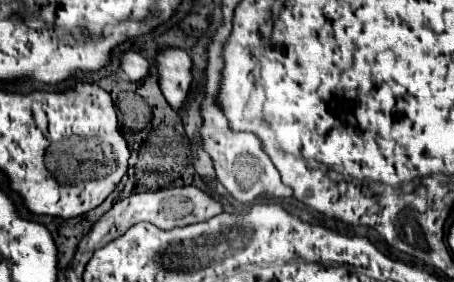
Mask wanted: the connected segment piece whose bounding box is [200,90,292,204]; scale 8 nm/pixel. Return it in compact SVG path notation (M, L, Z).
M218 90L212 92L210 98L204 100L202 104L202 118L204 118L204 126L200 128L202 134L202 142L204 142L204 150L212 156L214 160L214 168L216 168L216 176L218 180L224 184L224 188L238 200L238 202L252 202L260 196L272 196L272 198L290 198L292 196L292 188L288 188L286 184L282 184L278 170L274 168L270 156L264 152L262 140L252 134L252 132L236 132L230 128L222 108L218 108L216 102Z

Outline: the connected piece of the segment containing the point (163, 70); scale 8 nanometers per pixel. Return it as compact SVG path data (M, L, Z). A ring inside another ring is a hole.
M168 48L158 52L160 88L168 104L180 110L192 88L192 58L180 48Z

